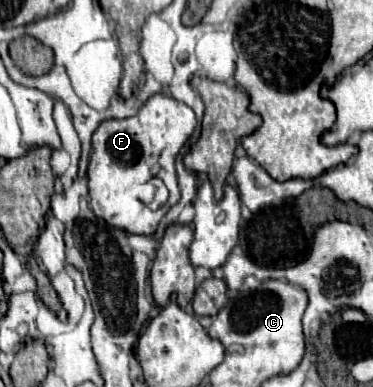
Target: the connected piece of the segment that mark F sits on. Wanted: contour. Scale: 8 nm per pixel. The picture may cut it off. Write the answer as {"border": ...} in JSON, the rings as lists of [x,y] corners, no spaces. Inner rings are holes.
{"border":[[[168,94],[150,96],[132,118],[100,122],[98,130],[92,134],[92,154],[88,164],[92,212],[120,230],[152,236],[162,216],[180,200],[174,158],[188,142],[194,128],[194,110]],[[152,176],[162,178],[170,190],[170,200],[158,210],[150,210],[154,198],[154,188],[150,186]]]}

